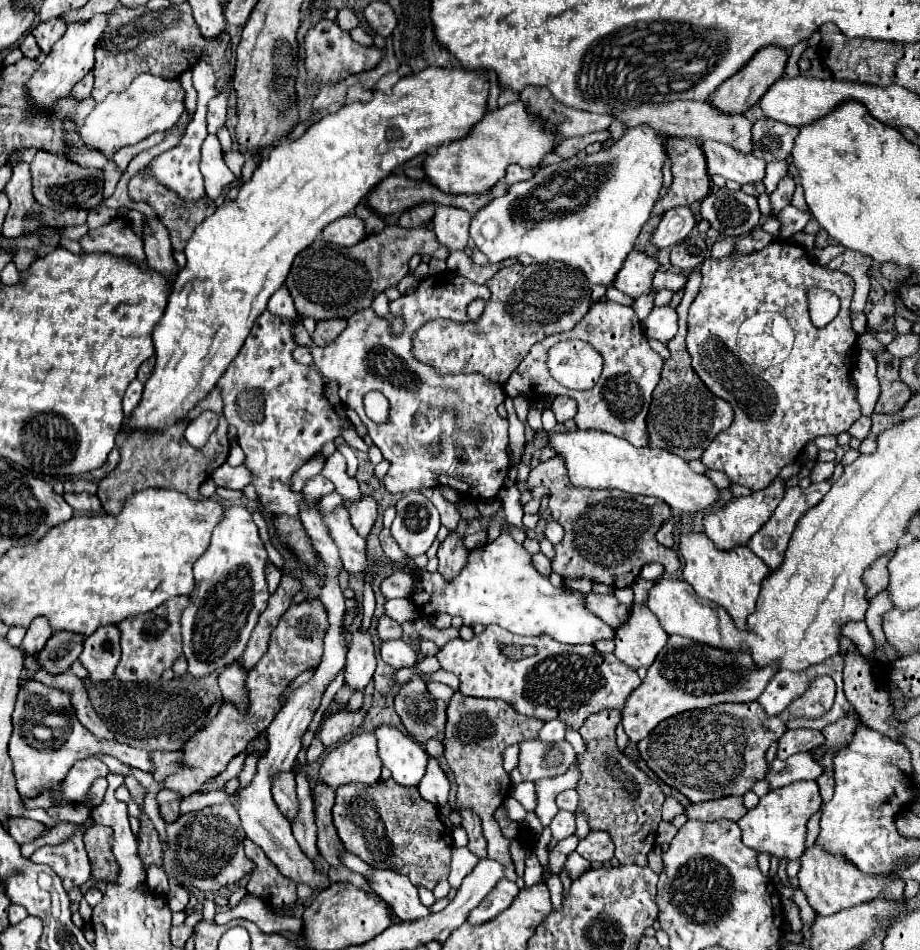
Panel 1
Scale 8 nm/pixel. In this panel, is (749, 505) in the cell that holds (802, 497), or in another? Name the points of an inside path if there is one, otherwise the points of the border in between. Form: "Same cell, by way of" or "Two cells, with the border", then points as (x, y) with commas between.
Two cells, with the border (746, 545), (748, 540), (755, 533), (758, 533), (758, 530), (770, 519), (776, 506), (784, 497), (787, 487)

